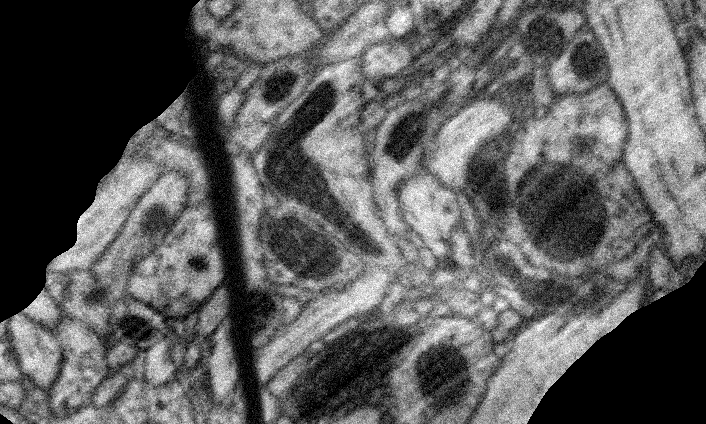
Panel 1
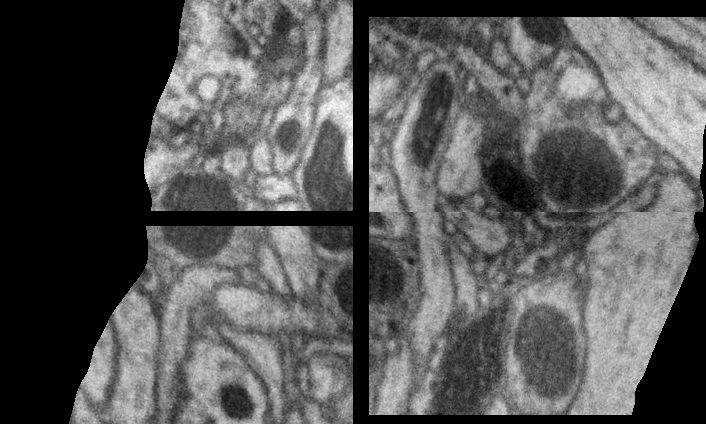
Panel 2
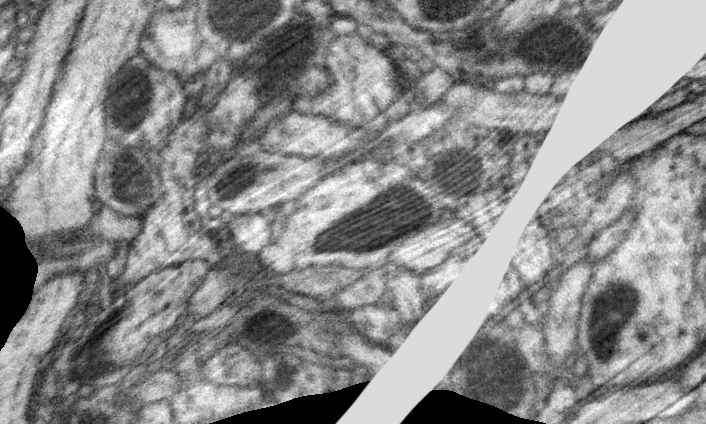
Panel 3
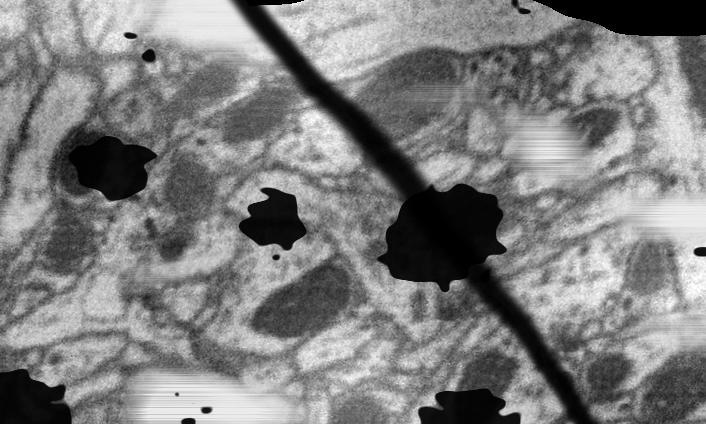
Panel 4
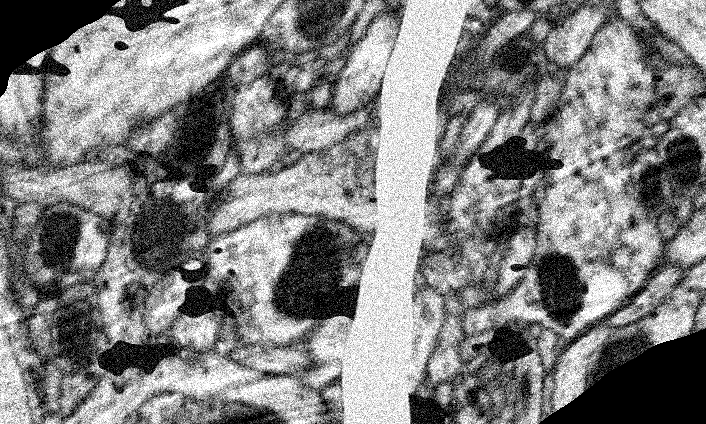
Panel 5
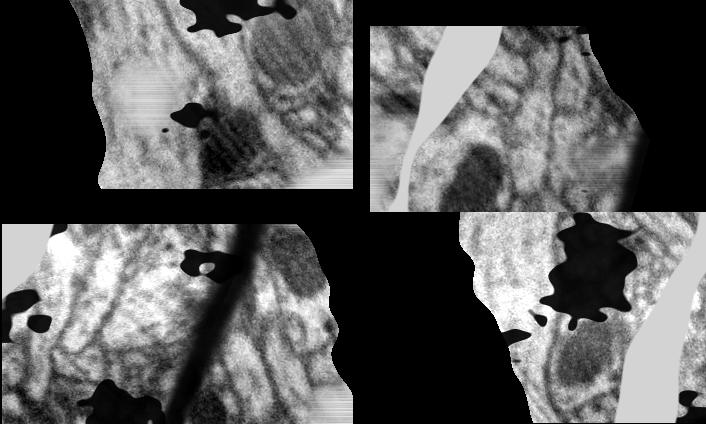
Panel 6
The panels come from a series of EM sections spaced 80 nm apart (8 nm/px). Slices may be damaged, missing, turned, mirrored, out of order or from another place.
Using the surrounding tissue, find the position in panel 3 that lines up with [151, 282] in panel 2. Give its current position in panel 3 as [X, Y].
[563, 408]

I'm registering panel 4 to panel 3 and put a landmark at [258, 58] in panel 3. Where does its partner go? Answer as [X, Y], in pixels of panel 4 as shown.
[217, 128]

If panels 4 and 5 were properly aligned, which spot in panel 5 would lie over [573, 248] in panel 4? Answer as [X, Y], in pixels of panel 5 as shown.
[588, 57]

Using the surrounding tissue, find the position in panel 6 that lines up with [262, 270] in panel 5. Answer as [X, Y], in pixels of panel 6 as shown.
[438, 151]

